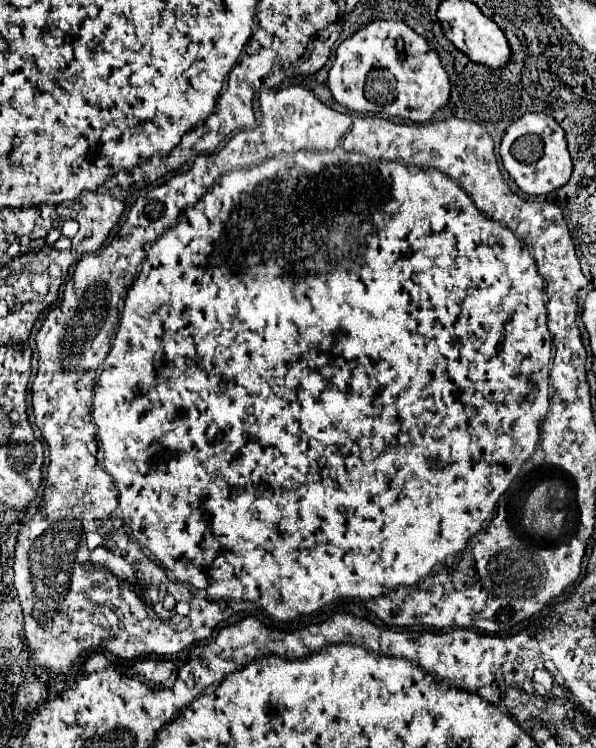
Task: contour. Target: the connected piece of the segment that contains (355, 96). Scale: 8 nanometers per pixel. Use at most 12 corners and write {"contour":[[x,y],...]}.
{"contour":[[403,21],[337,49],[327,85],[351,111],[429,121],[451,93]]}

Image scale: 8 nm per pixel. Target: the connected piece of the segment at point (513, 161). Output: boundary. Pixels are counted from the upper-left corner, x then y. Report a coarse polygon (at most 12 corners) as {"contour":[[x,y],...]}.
{"contour":[[545,113],[509,125],[501,159],[517,187],[543,195],[573,171],[565,133]]}

